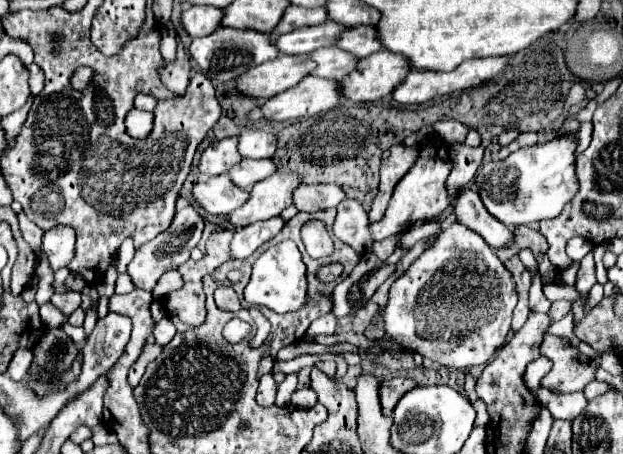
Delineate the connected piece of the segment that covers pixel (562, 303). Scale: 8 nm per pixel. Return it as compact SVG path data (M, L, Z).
M557 300L551 304L551 310L549 310L549 316L555 320L561 320L567 312L571 310L571 302L569 300Z

